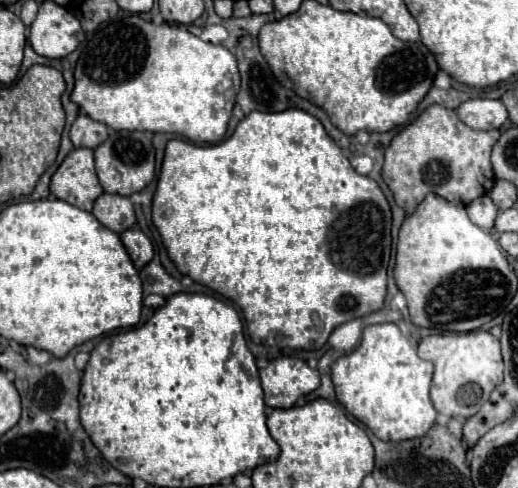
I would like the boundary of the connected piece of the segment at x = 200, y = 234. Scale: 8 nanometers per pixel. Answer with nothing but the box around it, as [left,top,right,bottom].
[153,109,391,349]

